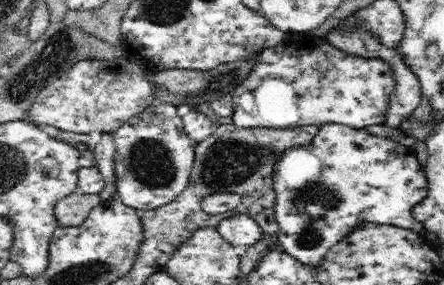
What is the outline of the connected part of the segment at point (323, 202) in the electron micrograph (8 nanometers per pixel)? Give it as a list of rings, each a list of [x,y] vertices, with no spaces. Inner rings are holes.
[[[344,124],[321,126],[310,145],[292,146],[273,167],[275,190],[275,219],[279,224],[276,244],[290,256],[307,265],[317,267],[326,253],[349,235],[358,225],[376,223],[413,230],[421,235],[424,225],[413,216],[414,206],[428,192],[425,171],[420,166],[415,150],[394,140],[355,129]]]

